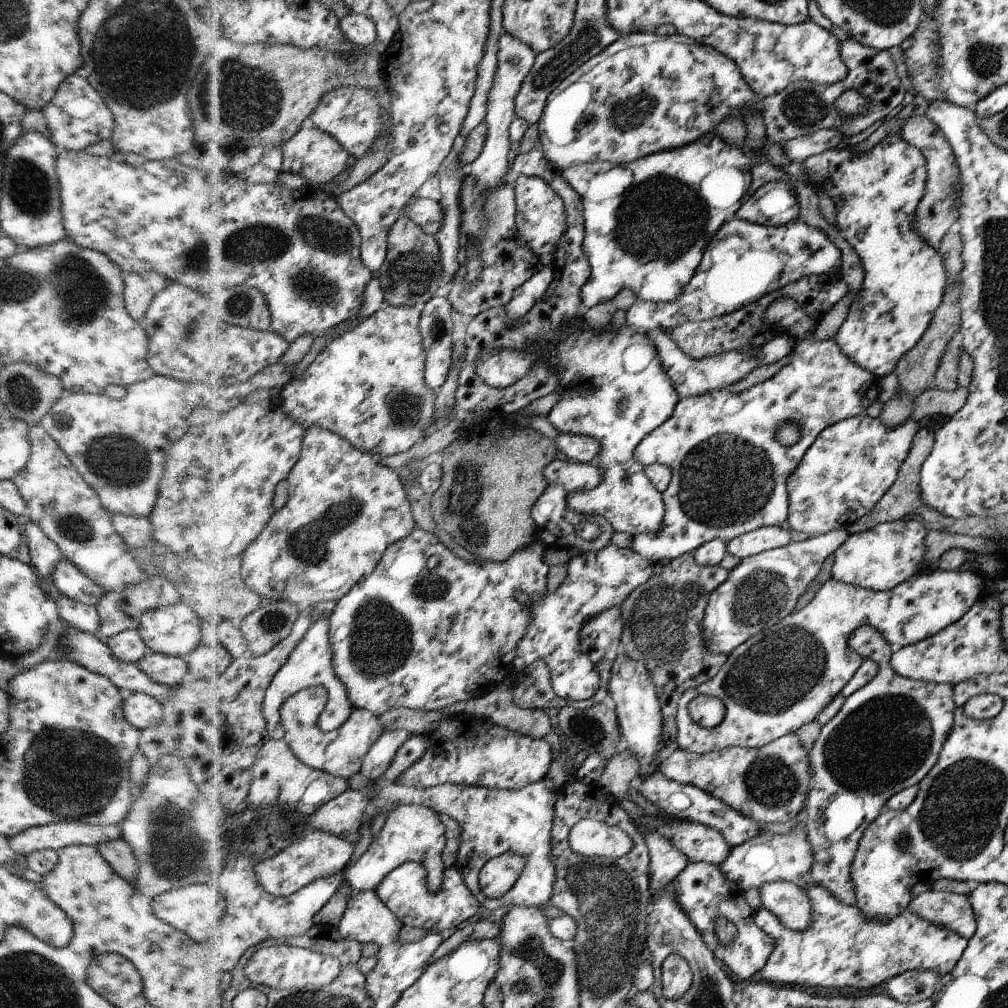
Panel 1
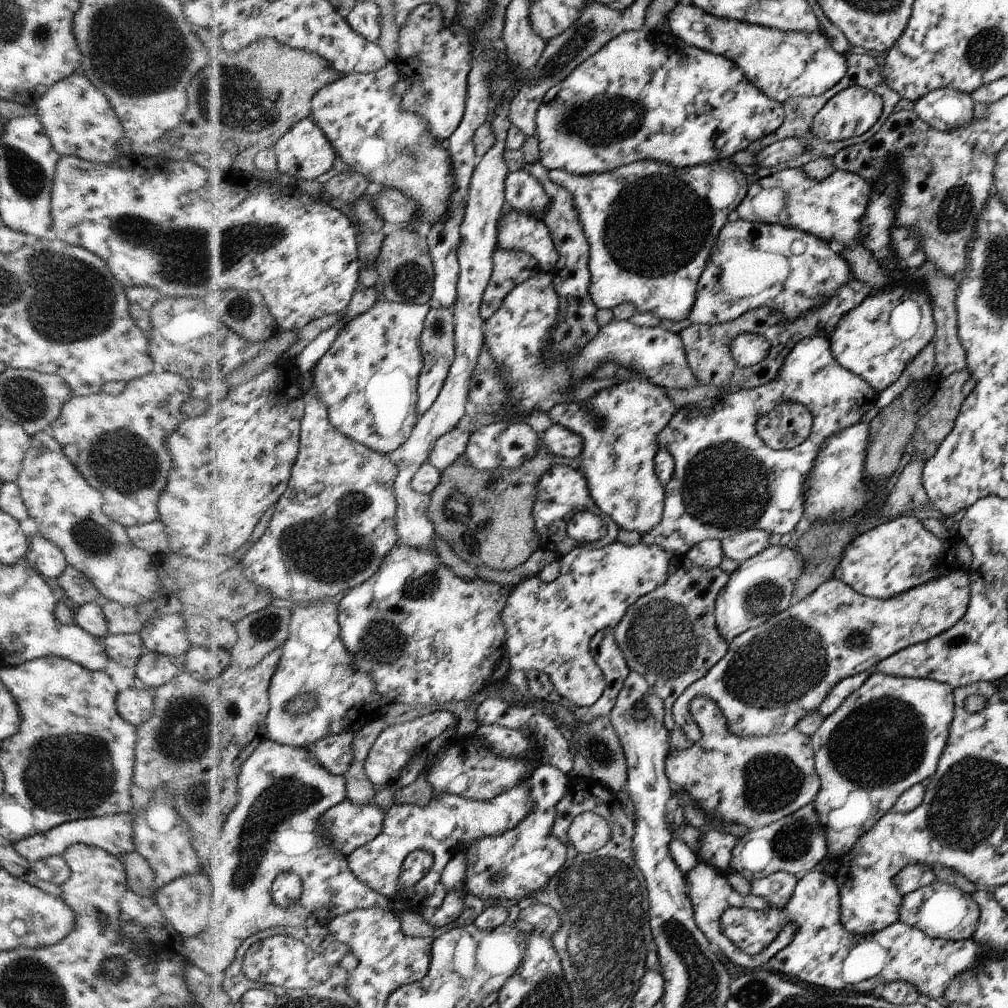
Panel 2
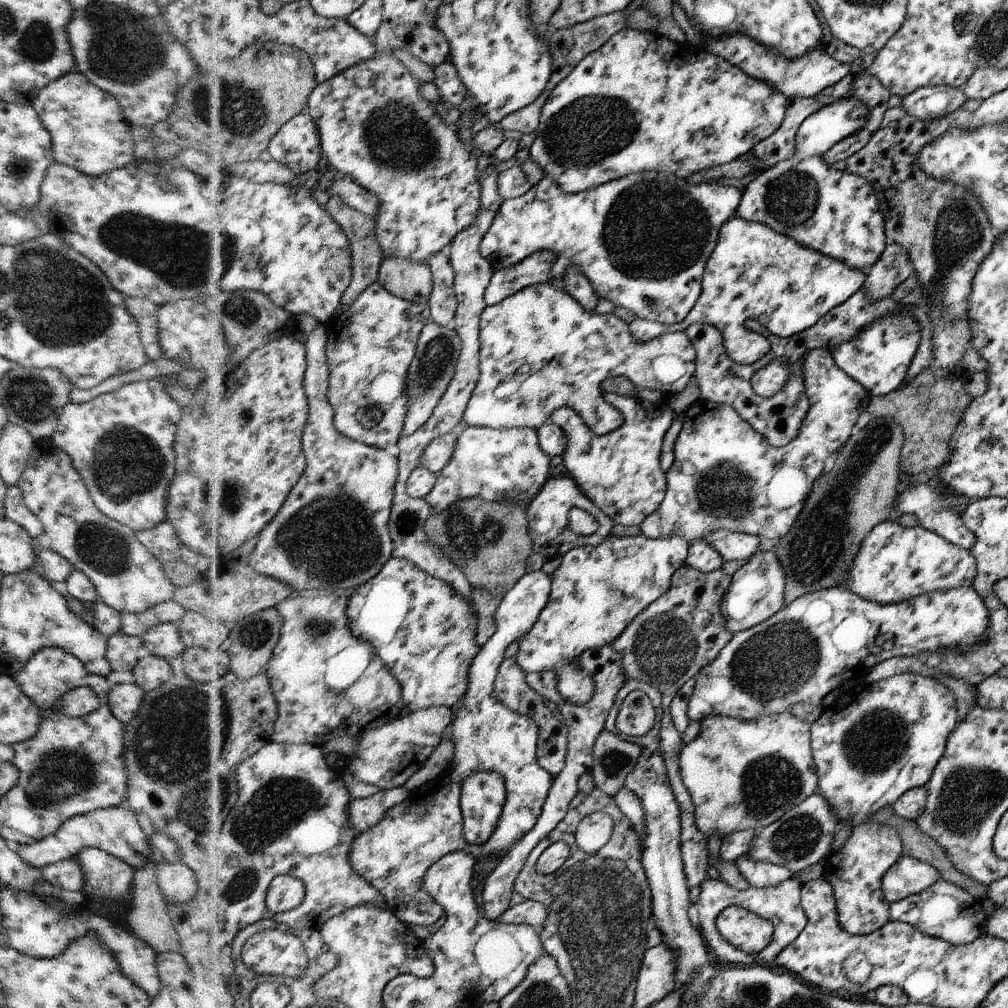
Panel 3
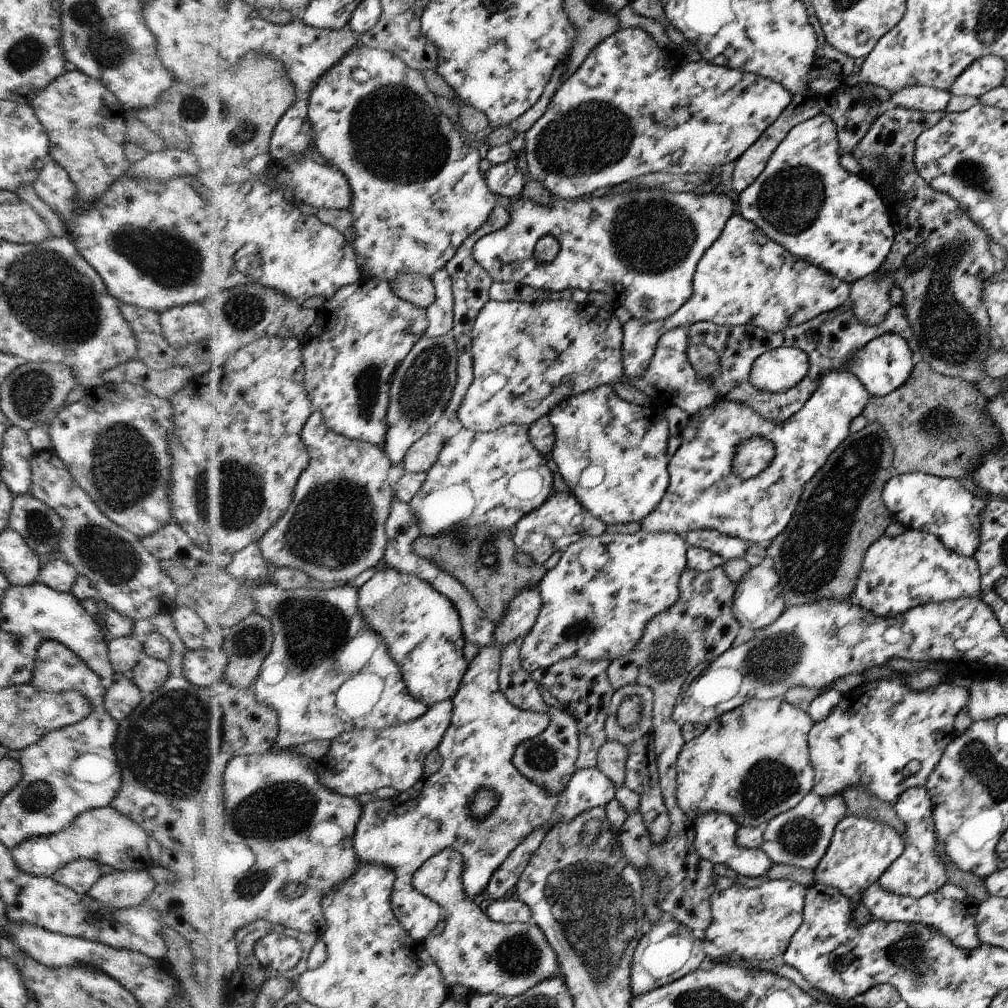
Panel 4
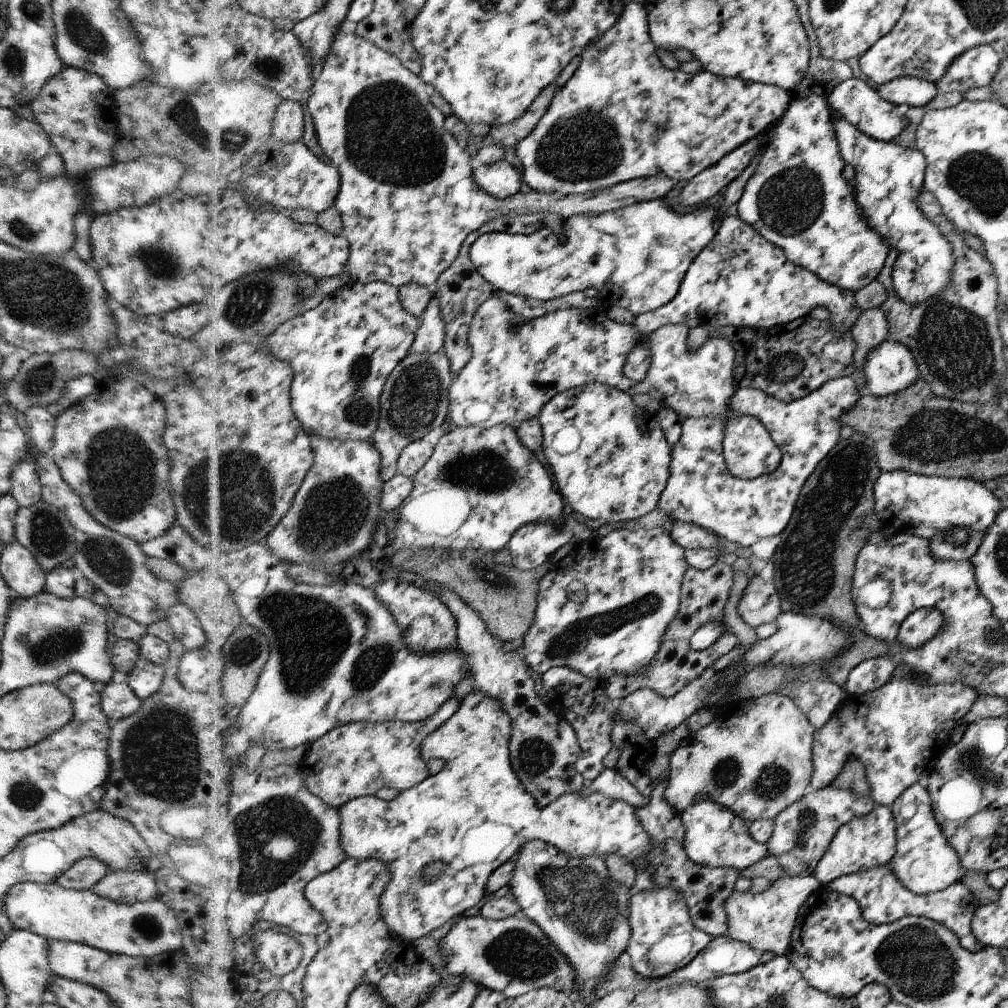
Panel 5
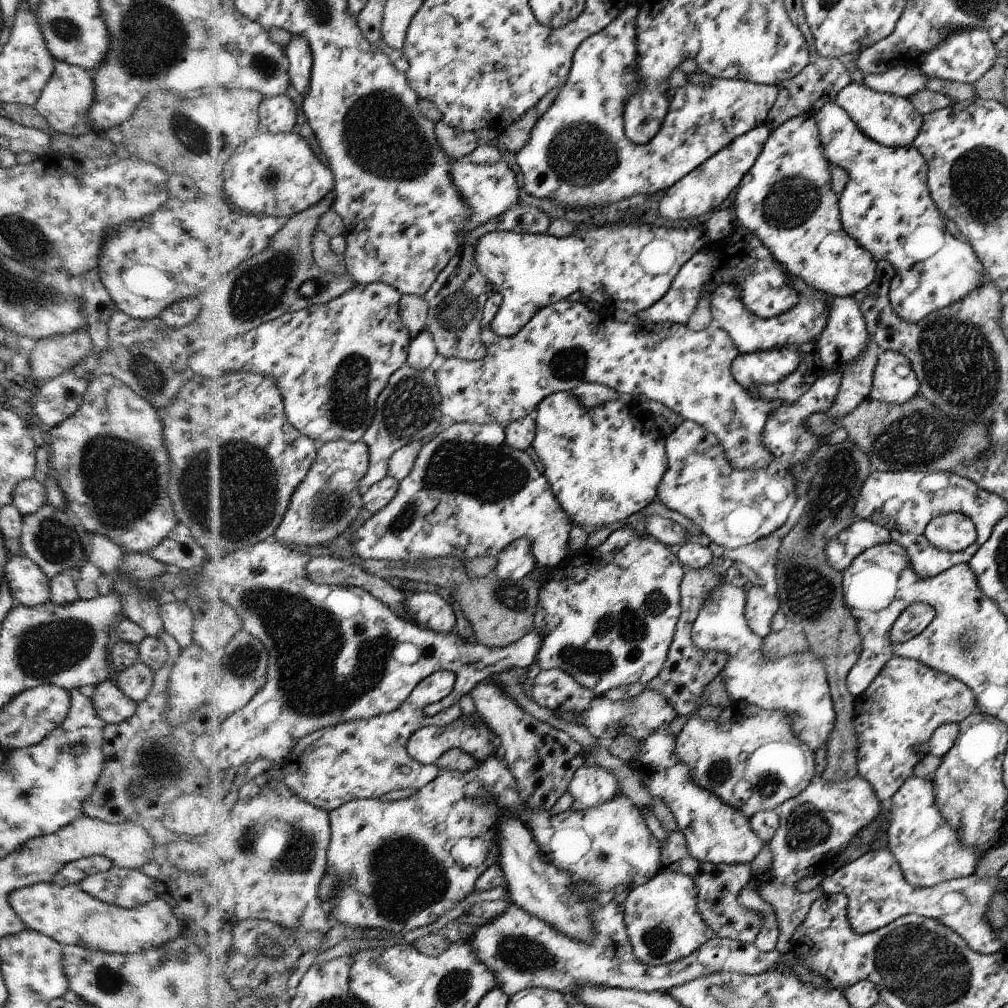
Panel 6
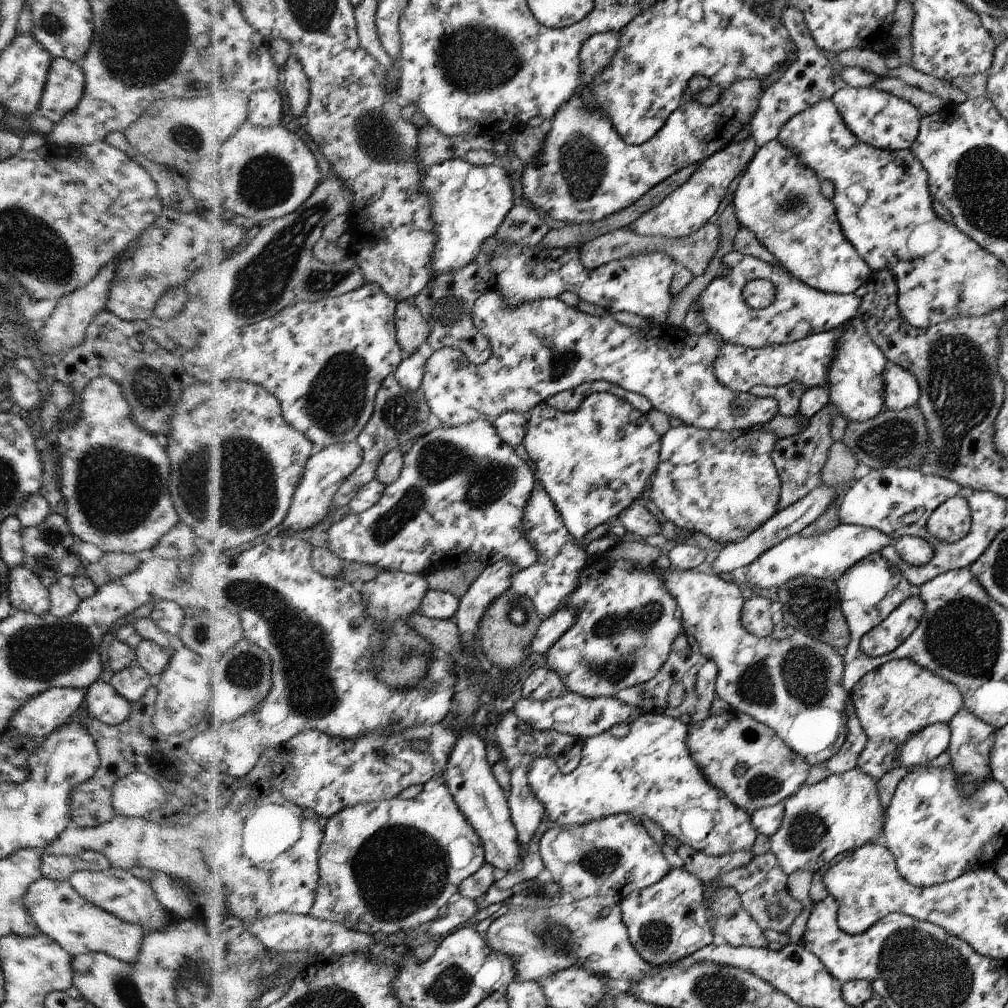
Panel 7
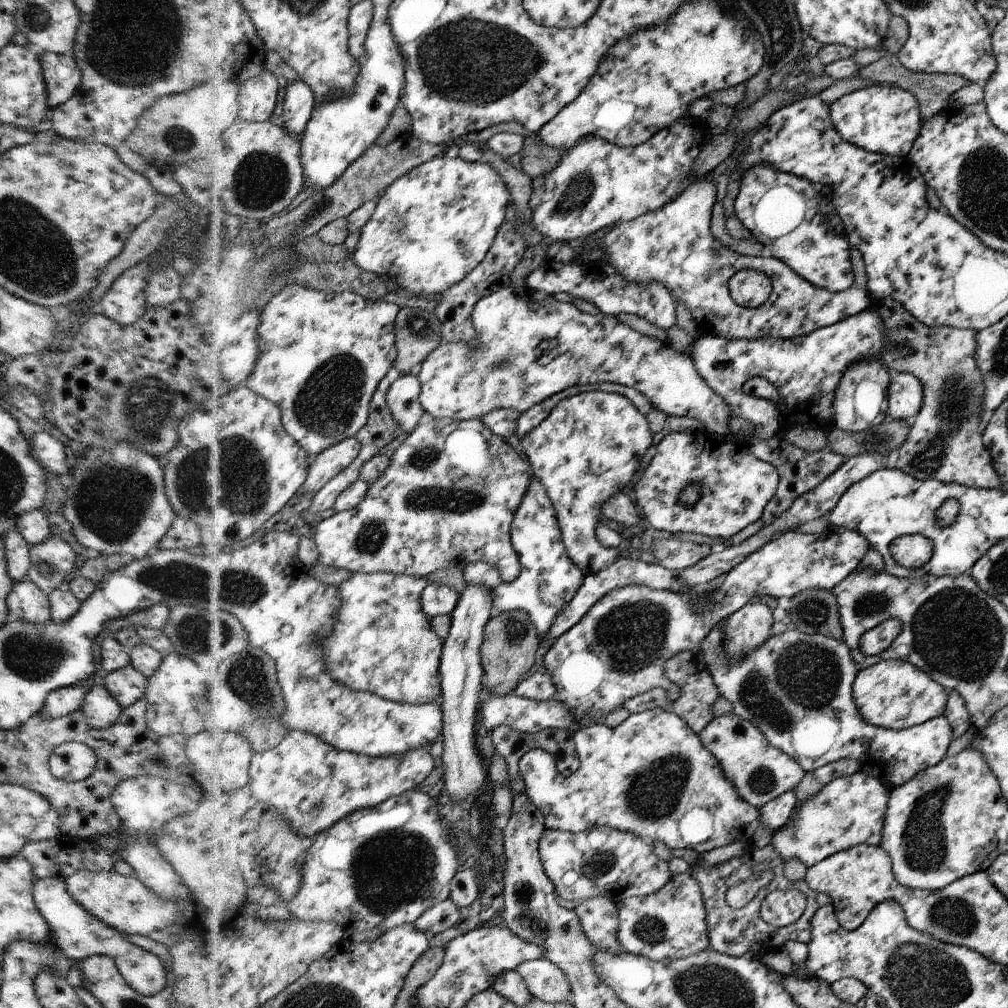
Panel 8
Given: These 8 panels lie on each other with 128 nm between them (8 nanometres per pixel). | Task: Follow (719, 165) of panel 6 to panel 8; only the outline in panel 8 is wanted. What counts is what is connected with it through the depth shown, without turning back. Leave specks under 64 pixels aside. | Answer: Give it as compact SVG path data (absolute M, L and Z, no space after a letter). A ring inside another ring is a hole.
M709 172L703 177L698 177L696 182L691 182L684 187L682 194L678 198L672 198L666 206L642 214L630 222L619 224L610 230L606 236L600 240L588 240L584 242L585 248L600 246L604 248L606 256L602 258L608 266L616 268L622 278L628 282L638 282L638 284L650 284L658 282L666 286L675 299L681 301L692 315L692 321L696 324L697 332L700 336L714 336L726 338L726 340L762 338L762 336L774 336L774 338L794 338L794 336L805 336L814 333L816 330L834 325L836 322L854 317L856 314L868 309L872 304L872 298L868 290L858 286L850 286L846 290L839 292L828 291L815 286L801 278L788 264L782 260L770 257L753 257L742 255L739 250L734 250L724 246L720 240L710 234L710 214L712 206L716 204L716 184ZM744 268L764 272L773 284L773 293L766 302L757 308L742 307L734 302L730 294L730 282L734 274L744 270Z

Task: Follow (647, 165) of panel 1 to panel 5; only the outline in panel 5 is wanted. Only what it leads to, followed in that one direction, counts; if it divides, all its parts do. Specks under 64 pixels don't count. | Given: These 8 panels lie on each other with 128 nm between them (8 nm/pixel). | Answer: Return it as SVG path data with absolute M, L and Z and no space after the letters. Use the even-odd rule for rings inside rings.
M662 198L637 202L602 214L562 216L562 220L560 234L552 233L551 228L546 225L529 235L484 233L473 242L469 257L476 270L493 283L496 291L526 295L546 302L586 288L594 288L601 297L614 296L615 305L627 308L637 317L668 304L677 296L689 266L713 242L724 219L718 218L718 210L712 207L678 214Z

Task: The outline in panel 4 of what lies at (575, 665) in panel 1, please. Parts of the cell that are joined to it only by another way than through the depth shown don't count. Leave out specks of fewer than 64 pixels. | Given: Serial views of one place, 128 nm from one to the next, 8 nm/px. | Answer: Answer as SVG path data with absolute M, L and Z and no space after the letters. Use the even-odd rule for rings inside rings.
M645 532L635 534L606 534L584 536L570 544L554 568L548 569L539 582L540 612L536 623L525 635L521 649L522 668L528 673L550 666L566 658L594 660L618 660L630 654L646 632L646 625L658 614L664 614L674 606L681 592L681 574L688 566L688 546L674 532Z

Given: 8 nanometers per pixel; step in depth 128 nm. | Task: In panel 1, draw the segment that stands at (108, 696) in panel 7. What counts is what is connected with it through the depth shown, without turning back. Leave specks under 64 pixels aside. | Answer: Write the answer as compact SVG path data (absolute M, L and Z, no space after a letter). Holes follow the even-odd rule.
M134 693L124 700L123 715L134 728L143 731L162 722L163 704L149 694Z

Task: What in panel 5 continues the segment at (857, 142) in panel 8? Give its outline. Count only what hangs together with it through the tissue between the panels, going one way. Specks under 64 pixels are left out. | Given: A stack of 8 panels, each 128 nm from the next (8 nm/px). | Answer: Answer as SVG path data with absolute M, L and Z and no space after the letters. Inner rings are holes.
M852 77L841 82L827 96L828 107L836 110L848 122L853 123L859 131L872 138L890 142L898 138L907 125L905 112L909 106L898 106L887 99L883 99L877 90L872 89L866 83L865 78Z

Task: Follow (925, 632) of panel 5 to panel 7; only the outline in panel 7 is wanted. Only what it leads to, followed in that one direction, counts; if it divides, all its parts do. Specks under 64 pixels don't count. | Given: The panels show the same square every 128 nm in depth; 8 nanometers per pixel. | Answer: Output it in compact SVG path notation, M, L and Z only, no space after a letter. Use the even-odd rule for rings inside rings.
M910 596L877 627L860 639L860 649L870 657L886 655L898 648L921 624L927 614L919 596Z

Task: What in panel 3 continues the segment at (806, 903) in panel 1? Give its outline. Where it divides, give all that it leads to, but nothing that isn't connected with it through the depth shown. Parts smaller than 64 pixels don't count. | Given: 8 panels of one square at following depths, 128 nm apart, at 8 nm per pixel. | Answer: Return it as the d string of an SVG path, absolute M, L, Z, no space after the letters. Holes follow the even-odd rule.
M743 856L736 864L750 886L756 888L775 887L793 878L794 872L786 867L753 861L748 856Z

